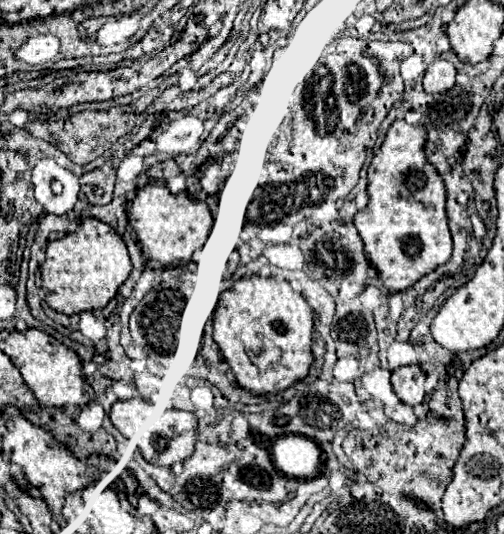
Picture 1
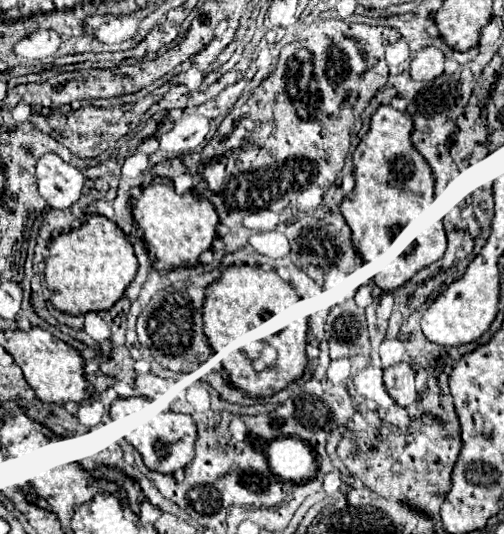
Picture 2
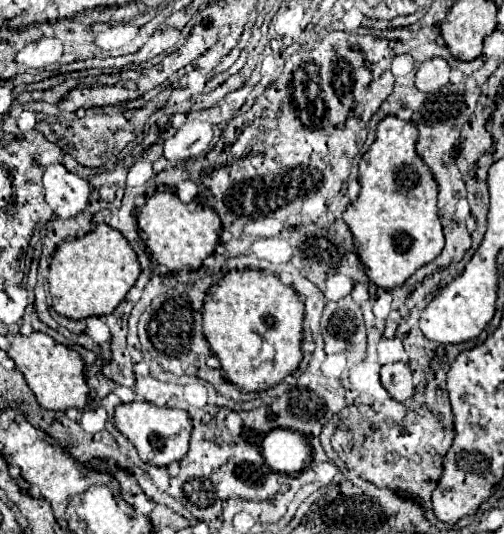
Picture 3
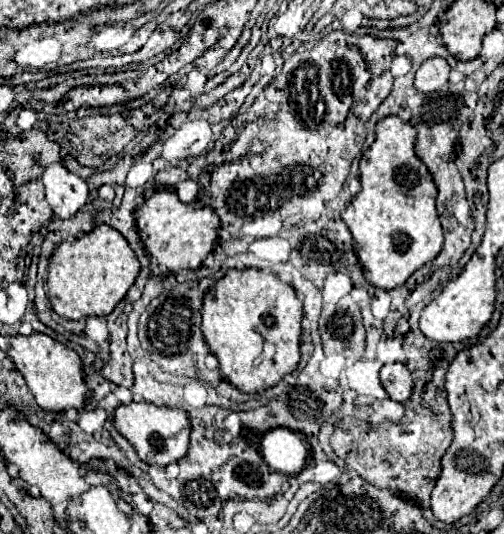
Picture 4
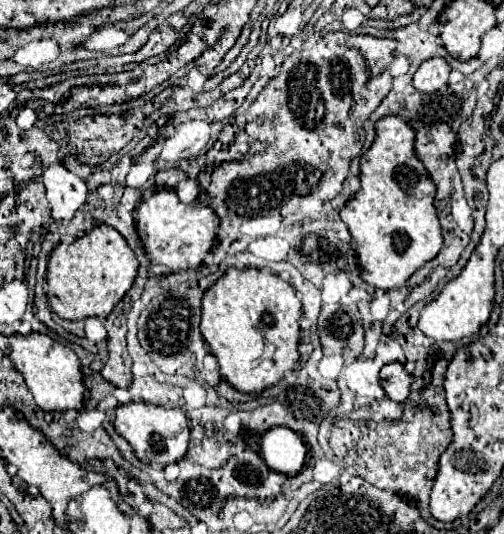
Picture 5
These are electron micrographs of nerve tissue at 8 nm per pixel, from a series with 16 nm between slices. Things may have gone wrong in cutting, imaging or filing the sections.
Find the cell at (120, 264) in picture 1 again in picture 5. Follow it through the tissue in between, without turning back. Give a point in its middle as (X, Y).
(86, 280)

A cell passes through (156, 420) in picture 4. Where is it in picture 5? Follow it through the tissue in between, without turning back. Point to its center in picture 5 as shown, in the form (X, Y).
(159, 436)

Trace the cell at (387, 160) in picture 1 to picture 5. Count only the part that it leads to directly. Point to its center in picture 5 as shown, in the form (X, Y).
(393, 222)

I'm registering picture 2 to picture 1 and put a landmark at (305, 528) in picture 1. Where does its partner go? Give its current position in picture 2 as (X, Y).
(301, 531)

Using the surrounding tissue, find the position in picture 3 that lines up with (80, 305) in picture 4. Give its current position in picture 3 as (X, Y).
(80, 305)

